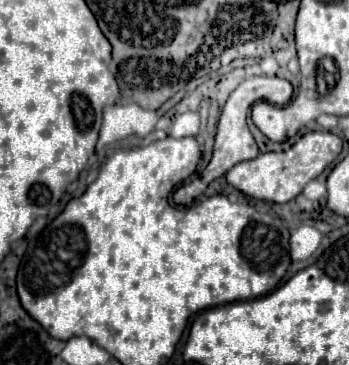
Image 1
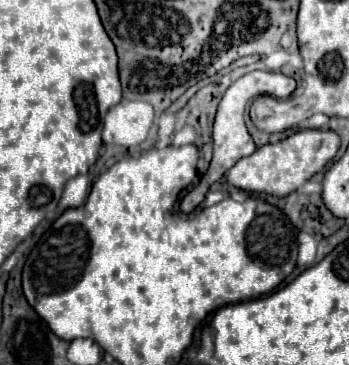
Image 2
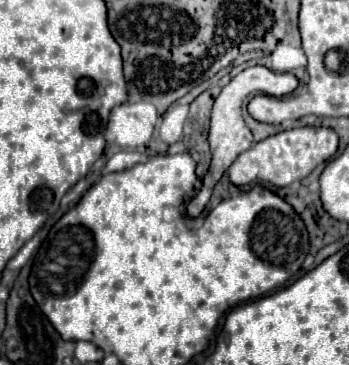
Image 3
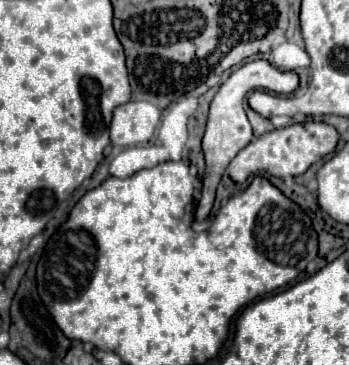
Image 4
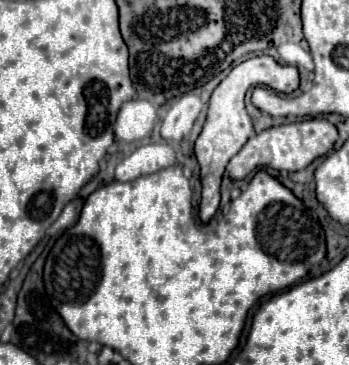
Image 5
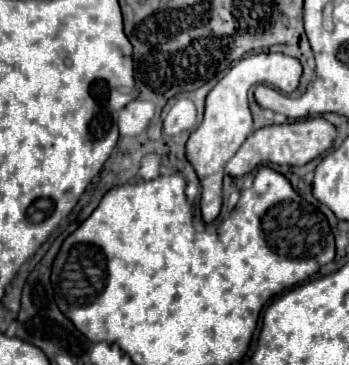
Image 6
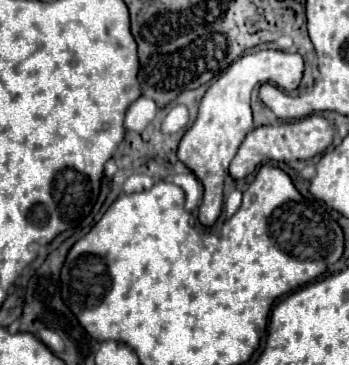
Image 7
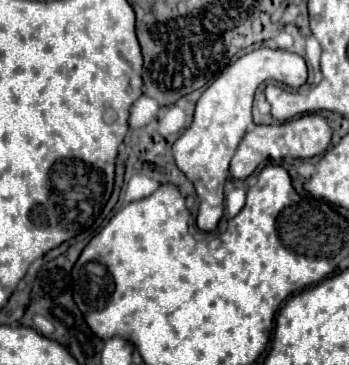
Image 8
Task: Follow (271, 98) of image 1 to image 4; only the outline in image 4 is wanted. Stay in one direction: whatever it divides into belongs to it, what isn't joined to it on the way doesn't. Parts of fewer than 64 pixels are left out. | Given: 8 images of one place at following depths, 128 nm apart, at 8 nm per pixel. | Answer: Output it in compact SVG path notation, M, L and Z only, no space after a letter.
M252 60L242 64L236 72L230 74L230 78L220 86L220 90L216 92L212 104L210 104L210 114L208 114L208 126L202 138L202 152L204 152L204 160L206 160L206 172L204 172L204 188L202 188L202 198L196 206L196 220L202 222L208 218L212 204L214 204L214 196L216 196L216 188L222 180L222 174L226 170L226 166L230 164L230 160L254 138L252 136L252 126L248 124L246 112L242 108L244 96L250 90L270 90L276 94L290 94L298 88L298 74L296 72L282 72L278 68L274 68L268 60Z

